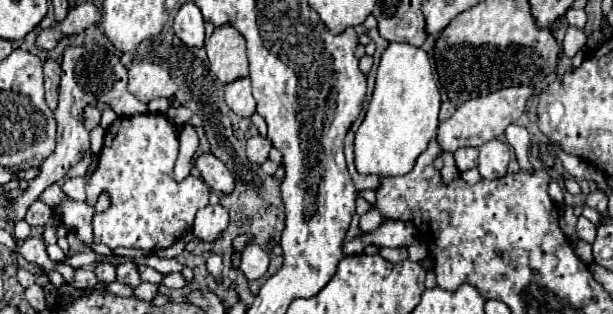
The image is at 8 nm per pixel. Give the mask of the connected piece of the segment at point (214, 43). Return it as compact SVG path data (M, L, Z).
M231 26L215 28L213 36L205 44L213 74L221 84L231 84L239 78L247 78L245 38Z

